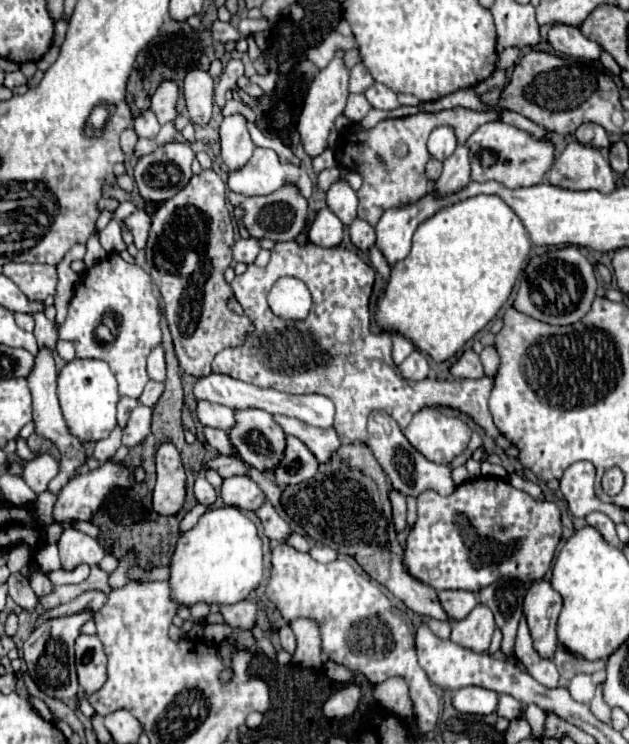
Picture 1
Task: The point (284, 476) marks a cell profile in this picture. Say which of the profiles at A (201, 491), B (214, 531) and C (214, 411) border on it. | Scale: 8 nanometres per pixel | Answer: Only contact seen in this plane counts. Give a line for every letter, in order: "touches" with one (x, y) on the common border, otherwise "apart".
A: apart
B: apart
C: apart

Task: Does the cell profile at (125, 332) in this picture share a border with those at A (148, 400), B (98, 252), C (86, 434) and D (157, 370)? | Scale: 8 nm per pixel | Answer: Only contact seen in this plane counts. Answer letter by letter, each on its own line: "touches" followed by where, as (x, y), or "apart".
A: touches (143, 389)
B: touches (97, 262)
C: touches (109, 369)
D: touches (146, 361)

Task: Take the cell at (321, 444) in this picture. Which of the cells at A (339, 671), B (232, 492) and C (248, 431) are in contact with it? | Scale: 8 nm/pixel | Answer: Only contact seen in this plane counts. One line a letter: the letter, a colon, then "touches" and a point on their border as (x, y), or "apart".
A: apart
B: apart
C: touches (278, 425)

